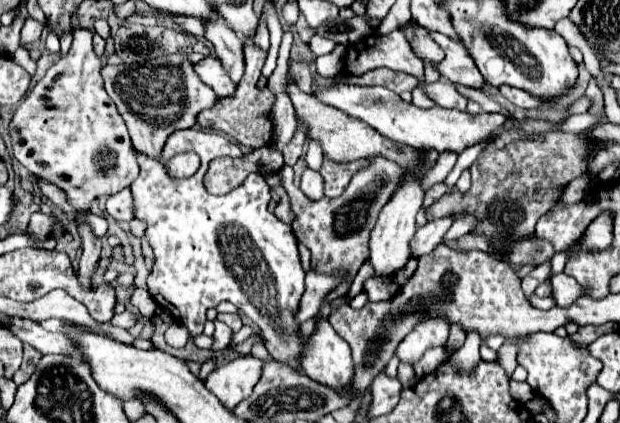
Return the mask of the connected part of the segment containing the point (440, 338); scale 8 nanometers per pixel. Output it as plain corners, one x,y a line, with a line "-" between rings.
430,319
430,321
422,321
416,325
416,329
412,329
398,345
396,355
400,357
400,361
406,363
414,363
422,357
422,353
430,347
444,347
448,341
448,331
450,325
446,325
446,321
442,319

